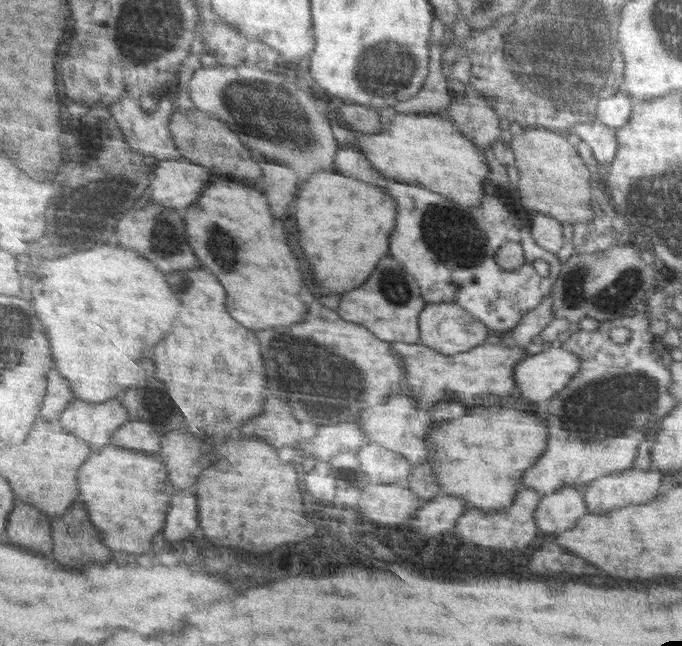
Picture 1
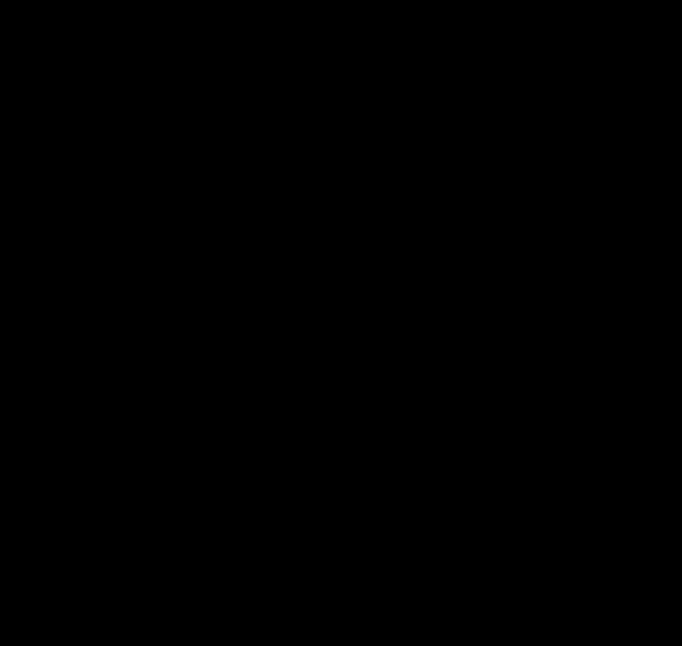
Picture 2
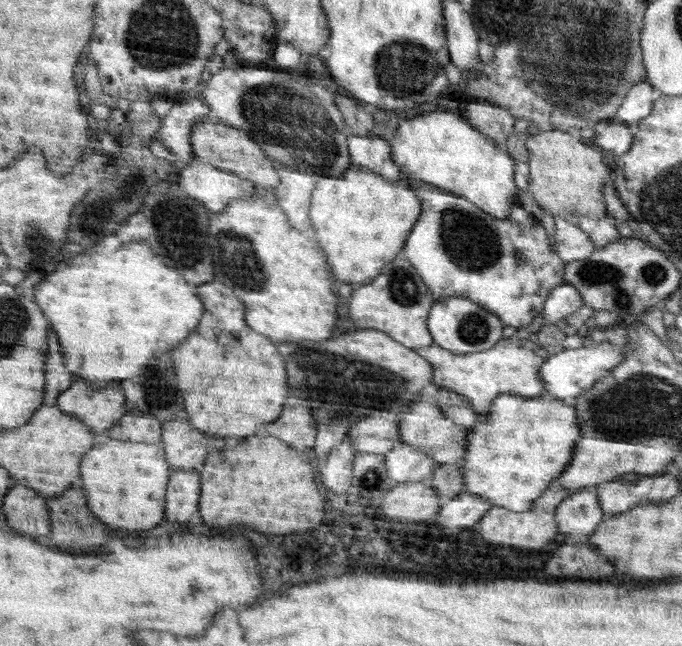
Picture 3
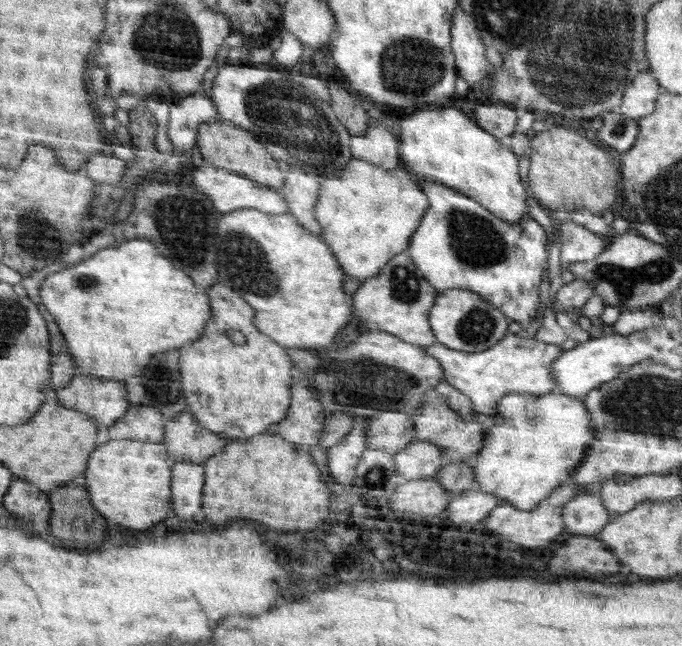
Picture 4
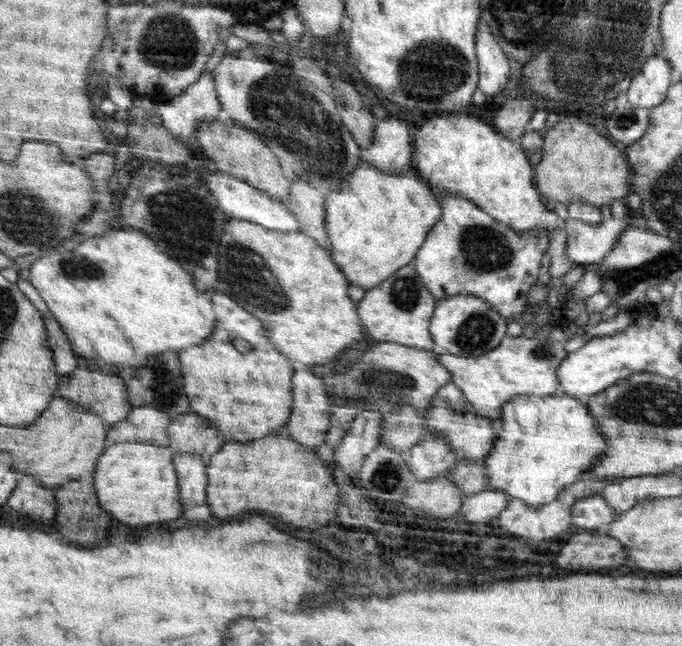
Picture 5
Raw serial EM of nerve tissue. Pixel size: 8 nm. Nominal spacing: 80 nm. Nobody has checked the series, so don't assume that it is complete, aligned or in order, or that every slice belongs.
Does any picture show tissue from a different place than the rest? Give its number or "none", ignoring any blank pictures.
none

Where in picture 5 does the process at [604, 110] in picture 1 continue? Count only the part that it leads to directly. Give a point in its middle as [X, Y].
[650, 88]

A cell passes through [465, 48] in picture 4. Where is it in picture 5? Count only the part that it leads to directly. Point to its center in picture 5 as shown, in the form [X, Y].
[495, 73]

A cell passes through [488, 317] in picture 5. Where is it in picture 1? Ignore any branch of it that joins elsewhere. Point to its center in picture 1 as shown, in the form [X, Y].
[448, 328]

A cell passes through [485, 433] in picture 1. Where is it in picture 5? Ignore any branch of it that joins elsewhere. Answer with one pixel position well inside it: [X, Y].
[549, 442]

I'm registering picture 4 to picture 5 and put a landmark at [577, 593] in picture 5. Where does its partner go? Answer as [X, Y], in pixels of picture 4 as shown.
[573, 597]

